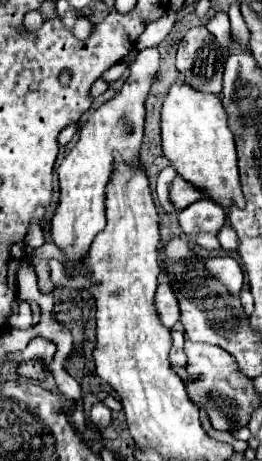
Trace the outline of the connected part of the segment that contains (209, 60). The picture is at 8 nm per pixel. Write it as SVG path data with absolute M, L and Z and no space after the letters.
M192 27L178 45L176 69L198 91L220 93L226 55L206 27Z

